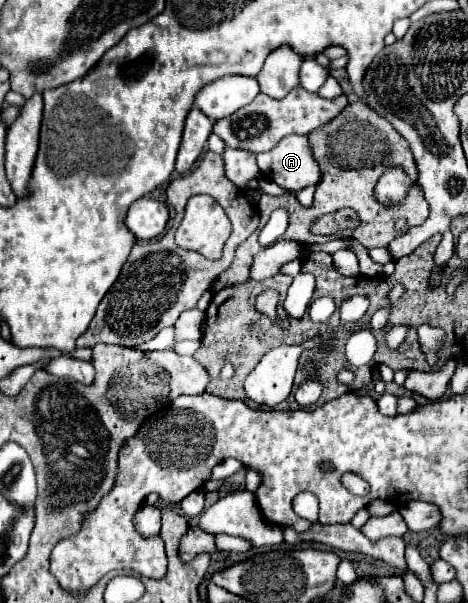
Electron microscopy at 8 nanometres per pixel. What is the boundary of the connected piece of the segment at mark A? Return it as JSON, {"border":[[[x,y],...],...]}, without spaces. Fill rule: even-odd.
{"border":[[[288,136],[274,150],[256,154],[256,160],[268,180],[290,192],[300,192],[320,180],[308,136]]]}

